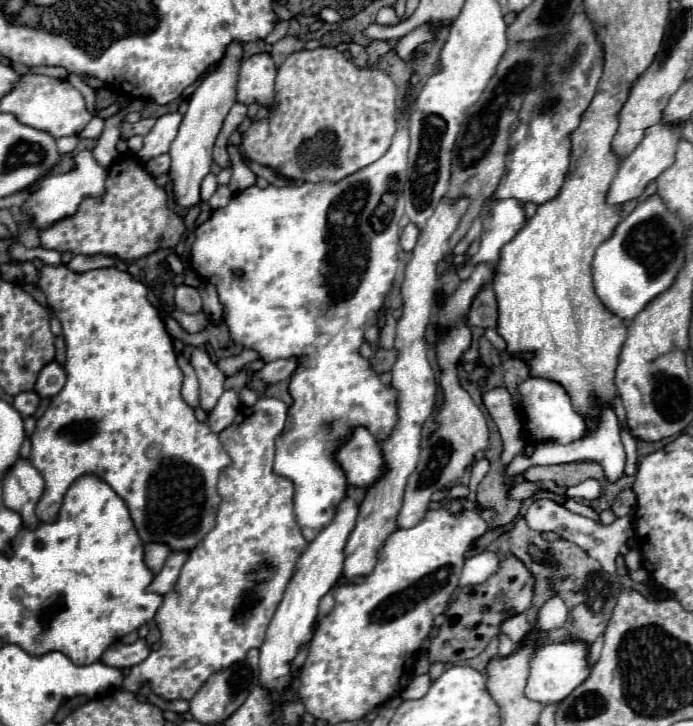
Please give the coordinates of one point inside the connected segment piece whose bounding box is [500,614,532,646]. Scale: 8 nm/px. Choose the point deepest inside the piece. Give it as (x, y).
(517, 627)

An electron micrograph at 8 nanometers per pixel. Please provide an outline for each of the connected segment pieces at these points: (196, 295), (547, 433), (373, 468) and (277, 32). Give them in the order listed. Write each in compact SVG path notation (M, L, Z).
M186 284L176 286L174 304L176 304L176 308L180 308L182 312L188 312L188 314L194 314L194 312L202 310L200 292L196 288L192 288L192 286L186 286Z
M528 378L518 386L522 396L522 416L524 416L524 440L526 442L544 442L556 440L562 444L580 440L586 434L586 422L580 414L574 412L570 396L558 382L544 378Z
M366 428L352 432L352 438L336 452L336 460L346 470L348 484L356 488L370 488L382 472L382 448Z
M281 21L280 23L277 23L274 30L265 38L265 42L272 45L285 37L288 33L288 26L288 21Z

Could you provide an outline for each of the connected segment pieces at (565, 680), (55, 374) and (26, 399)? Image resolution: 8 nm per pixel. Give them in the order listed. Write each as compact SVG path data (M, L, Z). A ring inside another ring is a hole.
M544 640L544 642L540 642L534 656L532 656L532 662L530 662L530 676L528 676L528 684L526 684L526 696L530 700L538 700L542 704L562 702L590 674L588 648L590 646L584 644L582 640L574 640L574 642Z
M50 362L42 368L40 376L38 376L38 382L36 382L36 392L42 396L42 398L52 398L56 396L62 386L66 382L66 374L64 374L64 368L58 364L58 362Z
M20 392L14 398L14 408L20 412L22 418L32 416L38 410L38 404L40 404L40 396L36 392Z

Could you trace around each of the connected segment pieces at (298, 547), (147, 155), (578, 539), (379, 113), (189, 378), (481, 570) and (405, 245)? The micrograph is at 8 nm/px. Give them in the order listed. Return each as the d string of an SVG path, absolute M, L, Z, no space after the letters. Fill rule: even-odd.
M260 398L252 408L242 408L238 422L218 434L224 450L232 458L232 466L228 466L218 480L222 502L216 514L216 526L194 548L194 552L190 552L182 566L176 590L164 596L164 604L156 612L160 648L152 650L144 662L130 668L122 684L124 690L136 694L148 684L150 690L164 700L190 700L212 674L230 668L244 660L248 650L262 646L268 624L282 600L282 592L286 590L290 576L294 576L294 564L298 564L298 556L308 544L294 518L294 486L290 480L272 472L274 440L284 428L286 412L288 406L282 400Z
M172 112L156 120L156 126L144 136L144 148L138 152L138 158L146 164L150 158L166 154L172 140L178 134L178 126L182 122L182 114Z
M546 498L534 500L530 504L530 508L526 512L526 522L536 532L556 532L564 540L570 540L570 542L578 544L584 552L588 552L592 558L596 558L602 564L602 568L606 568L606 572L610 572L610 574L616 574L616 564L614 564L616 548L622 548L624 542L634 536L634 526L632 526L632 518L630 516L616 518L616 522L612 522L610 526L602 526L602 524L598 524L598 522L594 522L590 518L584 518L580 514L574 514L574 512L562 508L558 502L546 500Z
M322 46L294 52L278 68L276 102L270 110L270 118L254 122L248 132L242 134L240 154L298 182L338 182L386 154L398 126L396 98L398 88L386 72L380 68L358 68L336 48Z
M180 354L178 356L178 366L184 372L184 384L182 384L182 398L186 404L190 404L192 408L198 406L198 378L194 374L194 368L190 366L190 362Z
M488 550L470 556L464 562L462 576L460 576L460 586L486 582L498 570L498 560L500 560L498 554L496 552L488 552Z
M410 222L410 224L404 228L402 236L400 236L400 246L402 246L402 250L404 250L404 252L412 252L416 240L418 240L418 228Z

